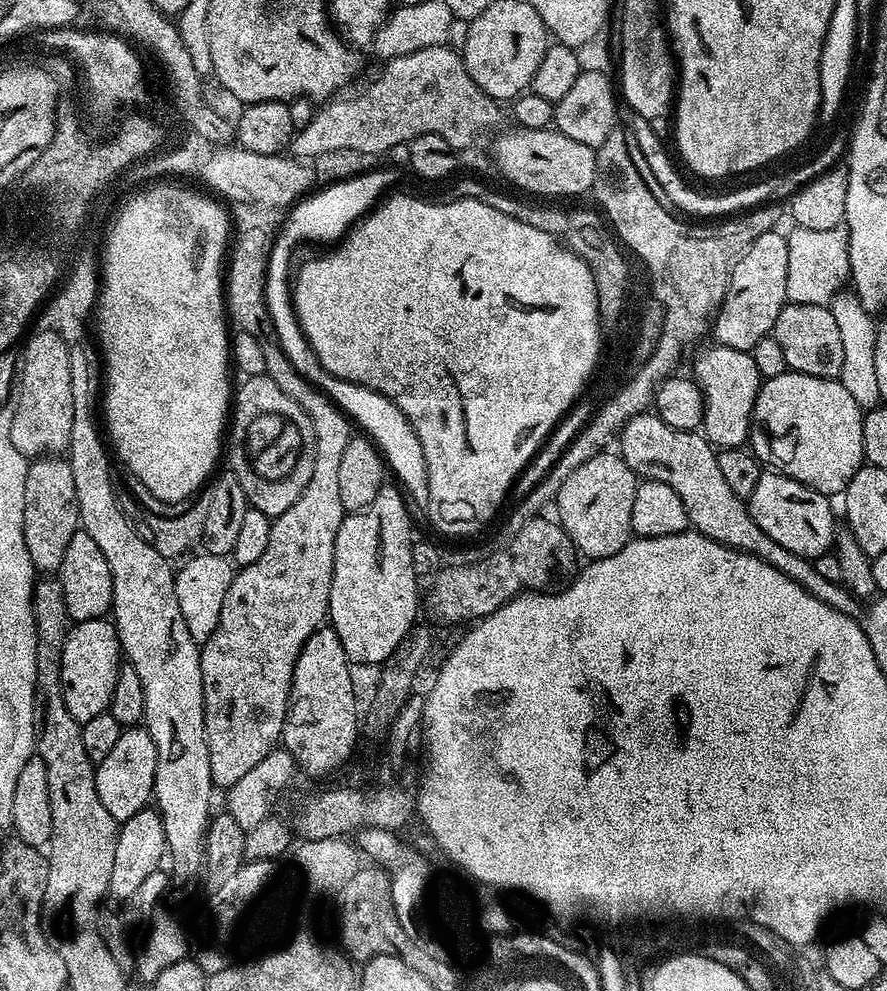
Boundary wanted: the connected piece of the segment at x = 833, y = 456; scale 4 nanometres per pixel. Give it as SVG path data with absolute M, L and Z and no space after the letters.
M786 371L778 374L778 378L770 378L764 380L760 385L756 401L754 402L754 410L752 411L752 431L750 433L750 448L761 465L771 466L775 471L782 473L783 476L794 478L798 482L802 482L806 486L810 486L814 490L818 490L823 496L829 498L843 493L844 489L848 487L850 478L854 478L854 474L865 463L864 451L862 450L862 422L864 421L864 412L862 407L850 396L846 387L840 384L839 379L833 378L827 380L826 378L818 378L810 374L802 374L801 372Z

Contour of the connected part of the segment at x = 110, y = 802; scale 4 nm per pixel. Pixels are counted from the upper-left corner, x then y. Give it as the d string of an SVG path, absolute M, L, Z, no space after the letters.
M128 726L123 729L118 742L110 749L110 754L96 765L96 785L98 798L106 810L110 810L117 822L134 817L139 811L147 809L153 799L152 787L156 773L156 747L147 728Z

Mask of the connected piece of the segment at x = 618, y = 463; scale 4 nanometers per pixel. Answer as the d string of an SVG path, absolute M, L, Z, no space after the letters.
M609 450L590 458L583 466L578 466L566 482L562 482L562 490L558 490L554 501L554 509L560 517L558 523L563 528L564 533L568 535L569 545L577 548L582 555L588 556L589 561L610 558L610 554L618 554L622 546L626 546L628 541L633 539L632 519L630 513L634 511L634 494L638 477L635 472L626 466L626 462L615 451Z

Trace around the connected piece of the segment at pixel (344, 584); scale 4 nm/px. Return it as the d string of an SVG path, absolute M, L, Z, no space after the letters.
M399 487L396 488L380 488L370 506L347 513L342 526L338 526L334 542L334 566L327 619L330 621L330 627L341 639L342 648L349 661L356 666L379 666L386 658L390 658L390 654L398 650L398 642L402 642L402 638L406 638L408 631L417 623L416 611L419 608L421 611L422 608L422 588L420 592L419 586L416 585L418 577L411 566L411 548L414 541L412 520L408 517L407 506L404 505L405 493Z

